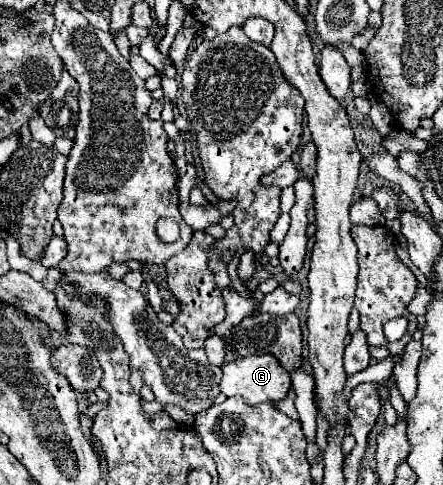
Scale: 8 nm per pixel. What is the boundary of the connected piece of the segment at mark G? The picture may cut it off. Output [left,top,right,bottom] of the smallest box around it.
[220,353,292,405]

